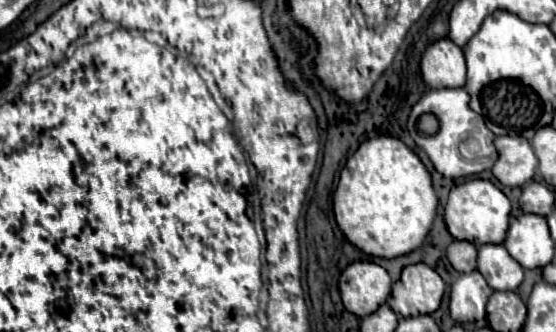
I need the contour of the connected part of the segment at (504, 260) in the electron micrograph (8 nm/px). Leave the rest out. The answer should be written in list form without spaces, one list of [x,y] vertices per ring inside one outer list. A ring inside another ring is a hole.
[[[480,245],[478,271],[496,291],[516,291],[524,279],[524,269],[510,257],[504,245]]]

